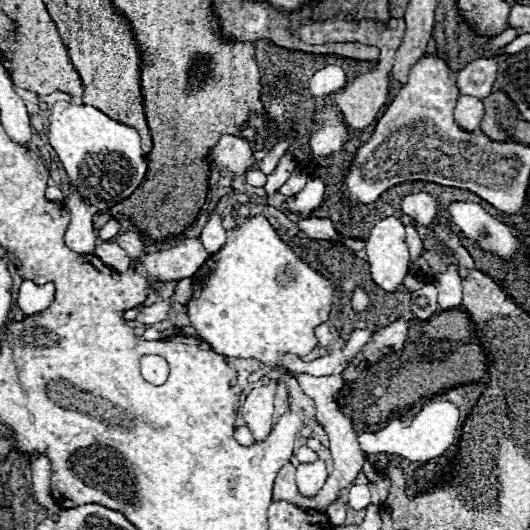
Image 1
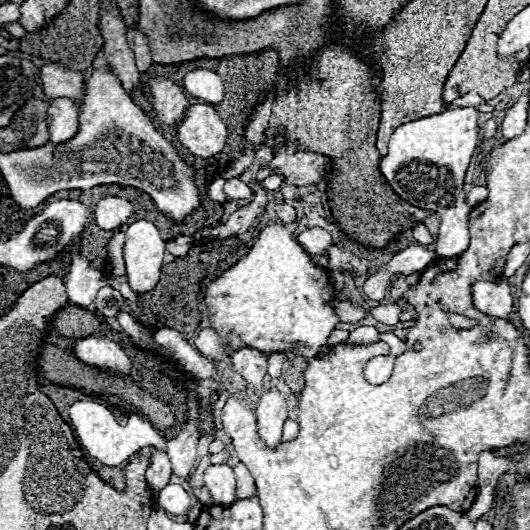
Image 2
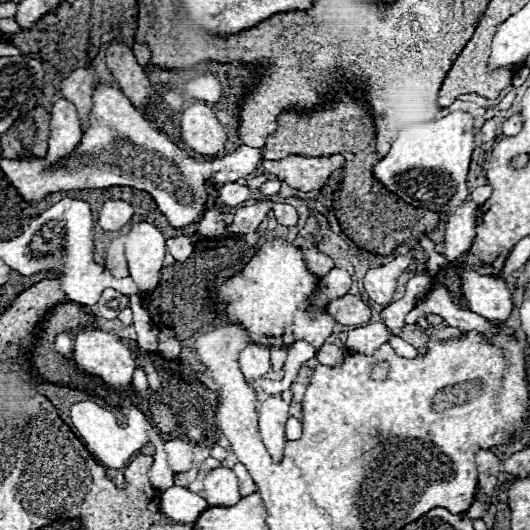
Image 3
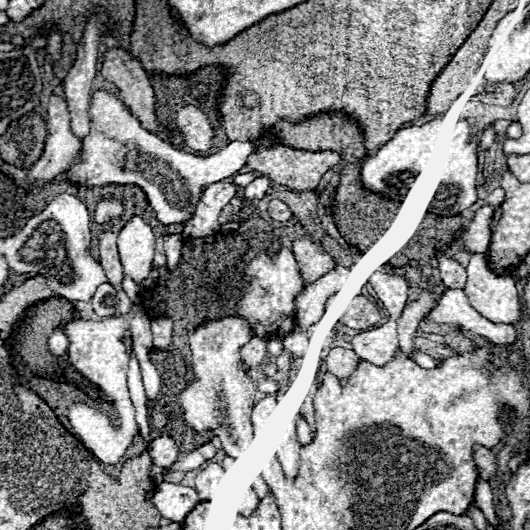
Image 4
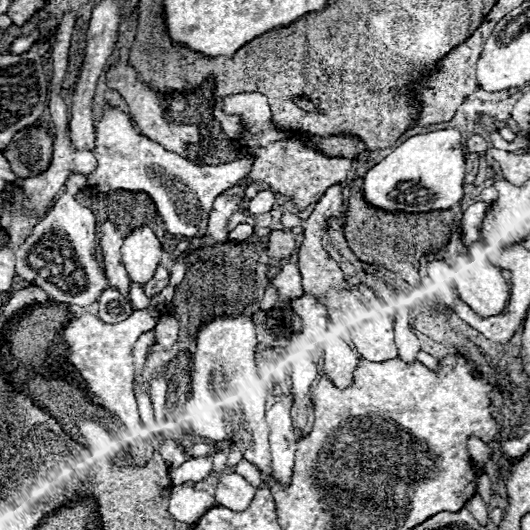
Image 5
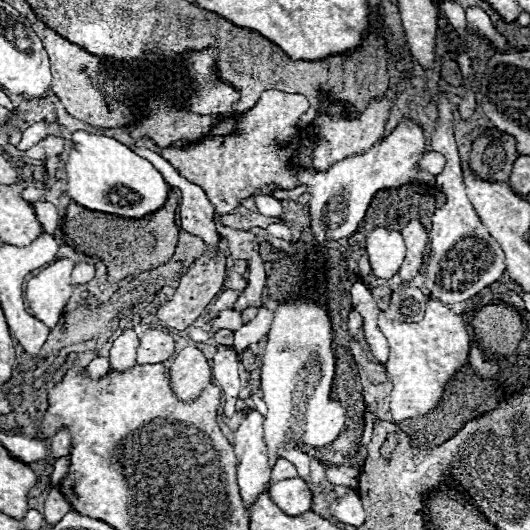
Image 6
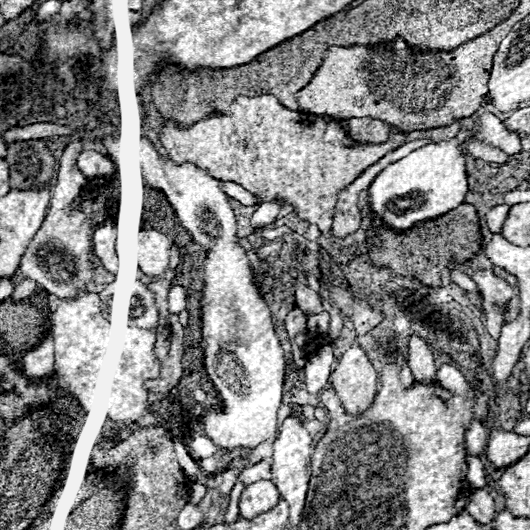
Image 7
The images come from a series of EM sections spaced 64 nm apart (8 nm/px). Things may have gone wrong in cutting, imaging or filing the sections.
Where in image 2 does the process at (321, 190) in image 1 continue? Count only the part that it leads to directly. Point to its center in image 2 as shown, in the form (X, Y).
(216, 188)

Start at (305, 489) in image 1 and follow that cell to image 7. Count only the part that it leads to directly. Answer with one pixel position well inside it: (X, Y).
(259, 497)

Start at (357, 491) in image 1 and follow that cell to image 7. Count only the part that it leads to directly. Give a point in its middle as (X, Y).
(190, 517)

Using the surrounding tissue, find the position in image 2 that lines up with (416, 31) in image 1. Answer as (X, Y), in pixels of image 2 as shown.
(113, 31)

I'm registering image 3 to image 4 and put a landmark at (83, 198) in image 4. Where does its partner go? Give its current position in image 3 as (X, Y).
(90, 201)

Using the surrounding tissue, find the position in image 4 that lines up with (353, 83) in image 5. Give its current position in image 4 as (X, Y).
(344, 75)

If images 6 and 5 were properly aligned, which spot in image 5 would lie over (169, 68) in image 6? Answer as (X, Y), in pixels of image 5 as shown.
(357, 70)

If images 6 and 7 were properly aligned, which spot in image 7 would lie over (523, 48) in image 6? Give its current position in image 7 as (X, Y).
(0, 47)

